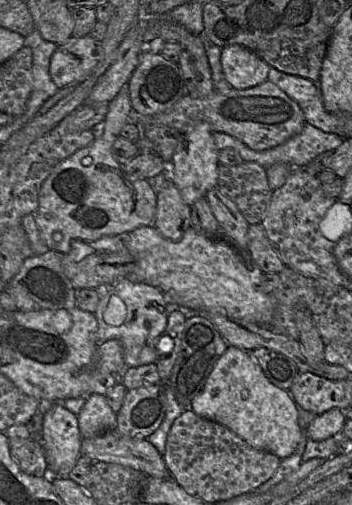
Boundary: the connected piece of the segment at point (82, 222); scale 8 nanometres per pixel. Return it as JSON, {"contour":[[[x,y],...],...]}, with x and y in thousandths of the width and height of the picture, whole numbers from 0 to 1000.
{"contour":[[[361,164],[310,204],[270,277],[179,317],[119,364],[97,428],[116,469],[142,495],[188,503],[207,475],[270,477],[438,446],[446,380],[420,354],[369,349],[355,327],[344,327],[321,307],[324,279],[378,224]]]}

